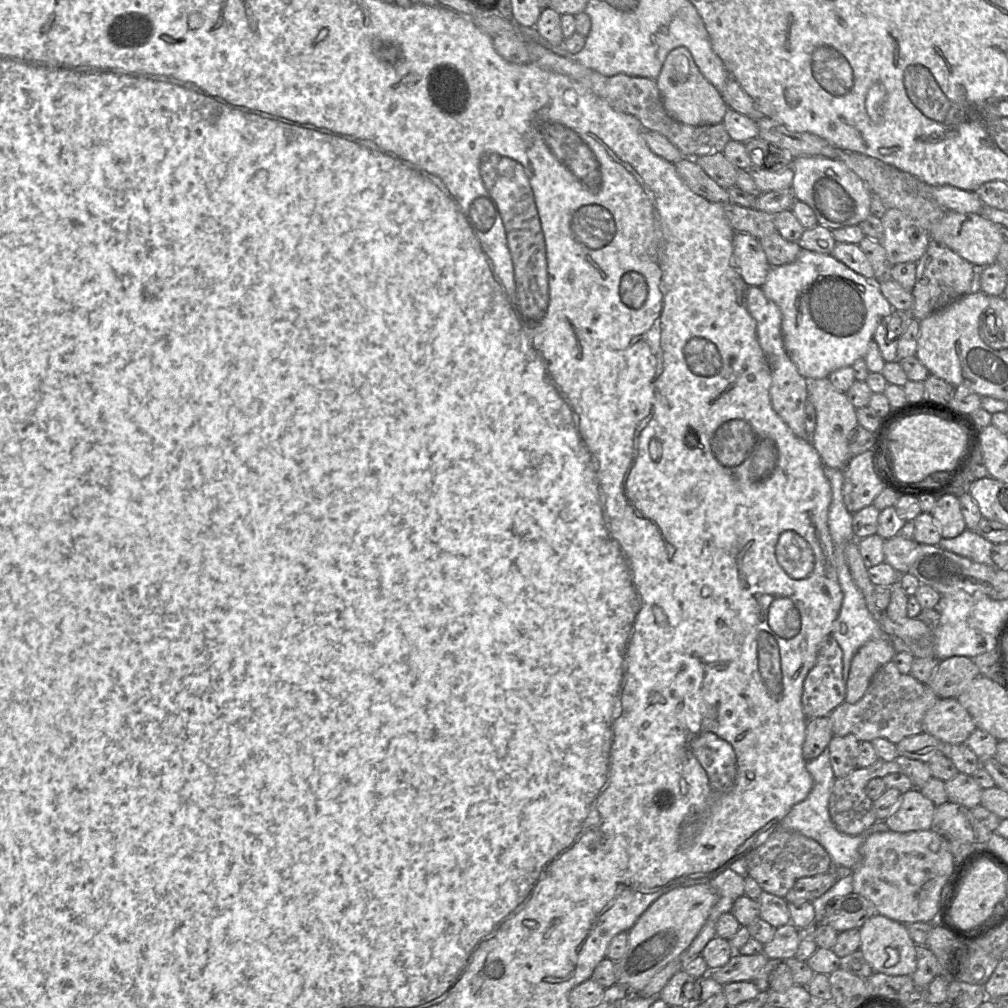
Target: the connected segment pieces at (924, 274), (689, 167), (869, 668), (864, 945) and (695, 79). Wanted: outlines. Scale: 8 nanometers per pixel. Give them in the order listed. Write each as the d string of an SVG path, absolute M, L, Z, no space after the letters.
M931 241L916 262L916 281L911 290L913 307L910 316L921 321L968 294L973 278L973 266L951 249Z
M694 159L673 163L683 182L696 194L715 203L730 203L728 189L719 186Z
M889 639L866 642L853 656L846 681L845 701L859 701L869 686L872 677L884 664L892 661L895 650Z
M875 914L860 927L859 932L859 950L874 973L883 973L890 976L913 975L917 967L917 945L910 938L905 924Z
M678 47L669 52L655 81L665 110L675 120L692 126L722 123L729 107L720 92L701 74L687 48Z

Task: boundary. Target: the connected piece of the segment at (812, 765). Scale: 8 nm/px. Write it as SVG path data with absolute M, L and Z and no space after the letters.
M826 748L817 758L806 762L806 769L813 779L813 786L808 796L795 804L788 814L781 820L779 826L786 830L798 832L818 842L829 854L834 868L854 869L860 861L860 848L866 838L877 832L891 831L884 821L876 821L858 835L846 835L836 829L831 821L828 802L835 781L831 767L829 751Z

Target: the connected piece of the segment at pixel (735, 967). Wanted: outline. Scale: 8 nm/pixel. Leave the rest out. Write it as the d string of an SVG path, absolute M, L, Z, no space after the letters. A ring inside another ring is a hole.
M735 952L724 966L710 969L707 976L722 986L733 982L754 982L768 960L763 952L755 955L741 955Z

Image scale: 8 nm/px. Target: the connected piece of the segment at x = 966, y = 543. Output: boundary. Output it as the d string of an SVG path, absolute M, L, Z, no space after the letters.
M965 529L953 538L941 538L938 546L975 562L994 566L991 559L992 543L977 532Z

